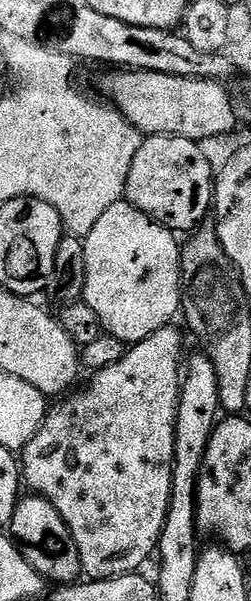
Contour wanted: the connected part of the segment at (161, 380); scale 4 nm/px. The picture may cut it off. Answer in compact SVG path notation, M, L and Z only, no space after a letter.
M172 325L163 327L158 329L158 333L143 339L141 343L131 344L130 349L125 350L122 361L114 361L114 365L106 365L106 369L95 372L91 376L92 380L81 391L73 390L67 397L53 402L49 406L48 416L44 418L44 424L40 426L35 437L25 445L22 452L22 479L27 490L42 496L46 501L50 501L50 505L54 505L54 509L58 509L62 521L66 521L66 525L78 545L78 553L82 553L84 575L92 581L113 579L119 575L131 575L139 572L140 566L151 555L153 558L160 546L160 534L166 525L166 513L172 496L172 462L176 444L176 418L180 404L182 360L186 355L184 339L174 328L175 326Z

